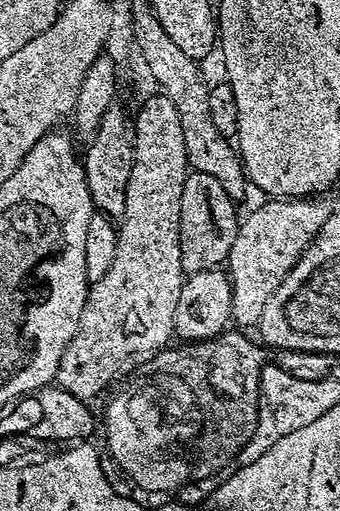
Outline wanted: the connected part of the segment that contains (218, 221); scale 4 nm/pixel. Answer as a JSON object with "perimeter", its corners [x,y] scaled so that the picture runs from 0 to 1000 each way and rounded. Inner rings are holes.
{"perimeter":[[[574,335],[556,337],[553,348],[547,350],[547,366],[535,366],[535,413],[529,415],[529,507],[544,536],[629,526],[656,521],[662,513],[668,513],[671,501],[676,499],[676,483],[688,483],[688,460],[706,442],[700,423],[694,425],[694,409],[700,417],[697,395],[682,393],[676,386],[665,382],[665,374],[653,368],[653,358],[638,358],[621,342],[594,342],[591,339]]]}

